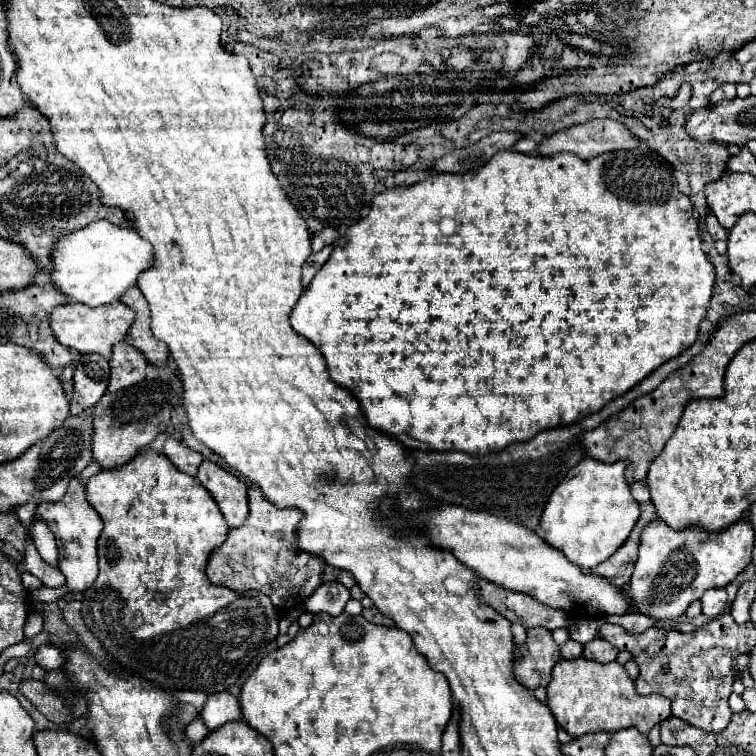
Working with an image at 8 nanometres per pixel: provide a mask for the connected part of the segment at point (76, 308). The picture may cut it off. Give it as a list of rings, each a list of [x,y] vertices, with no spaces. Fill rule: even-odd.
[[[69,302],[69,304],[57,306],[51,314],[51,320],[53,320],[53,334],[63,346],[75,348],[81,354],[97,352],[109,360],[113,354],[113,346],[125,340],[131,324],[135,320],[135,312],[129,306],[125,306],[123,302],[113,304],[113,306],[97,306],[97,308],[91,308],[91,306],[85,306],[79,302]]]

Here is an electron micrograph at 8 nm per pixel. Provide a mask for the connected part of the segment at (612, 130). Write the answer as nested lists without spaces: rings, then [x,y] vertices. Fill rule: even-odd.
[[[591,120],[591,122],[585,122],[585,124],[571,126],[567,130],[555,132],[551,136],[545,136],[543,142],[539,144],[539,148],[535,150],[535,154],[555,156],[555,154],[561,154],[561,152],[571,152],[571,154],[577,154],[577,156],[587,160],[587,158],[595,158],[595,156],[611,152],[611,150],[631,150],[631,148],[637,148],[637,146],[639,146],[637,136],[625,124],[619,124],[617,120]]]

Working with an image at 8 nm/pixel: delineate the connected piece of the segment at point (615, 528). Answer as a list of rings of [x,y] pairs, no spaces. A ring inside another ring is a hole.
[[[583,458],[551,492],[545,510],[539,520],[539,536],[557,546],[573,564],[583,570],[595,568],[607,560],[629,536],[633,524],[639,518],[639,504],[629,492],[623,470],[627,462],[619,460],[603,464],[591,458]]]

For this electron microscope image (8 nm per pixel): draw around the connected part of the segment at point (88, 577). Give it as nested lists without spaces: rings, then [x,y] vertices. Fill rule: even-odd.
[[[77,480],[69,484],[65,500],[57,504],[39,504],[35,514],[49,526],[59,548],[59,570],[67,578],[71,592],[85,592],[97,578],[97,538],[101,534],[101,518],[85,498],[85,486]]]

